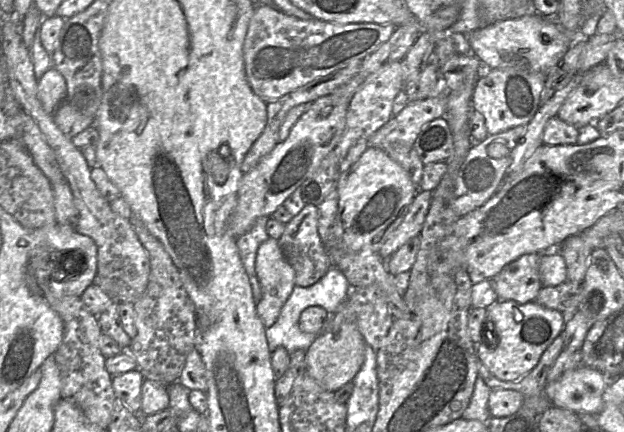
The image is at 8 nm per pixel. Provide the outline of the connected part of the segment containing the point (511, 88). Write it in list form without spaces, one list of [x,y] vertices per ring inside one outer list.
[[[527,68],[487,69],[474,86],[471,108],[483,115],[488,134],[497,134],[516,126],[526,126],[540,107],[545,75]]]

